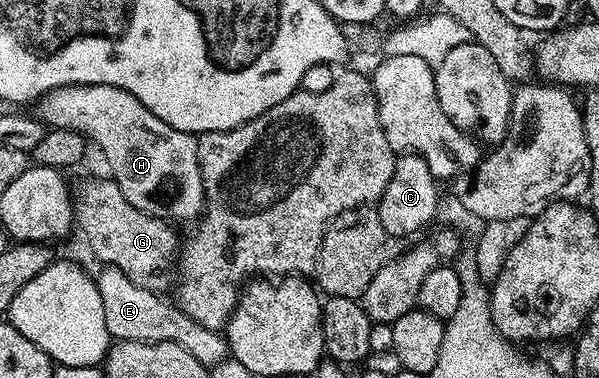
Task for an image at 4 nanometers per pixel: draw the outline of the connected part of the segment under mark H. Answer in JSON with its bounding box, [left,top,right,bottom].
[36,84,206,223]

